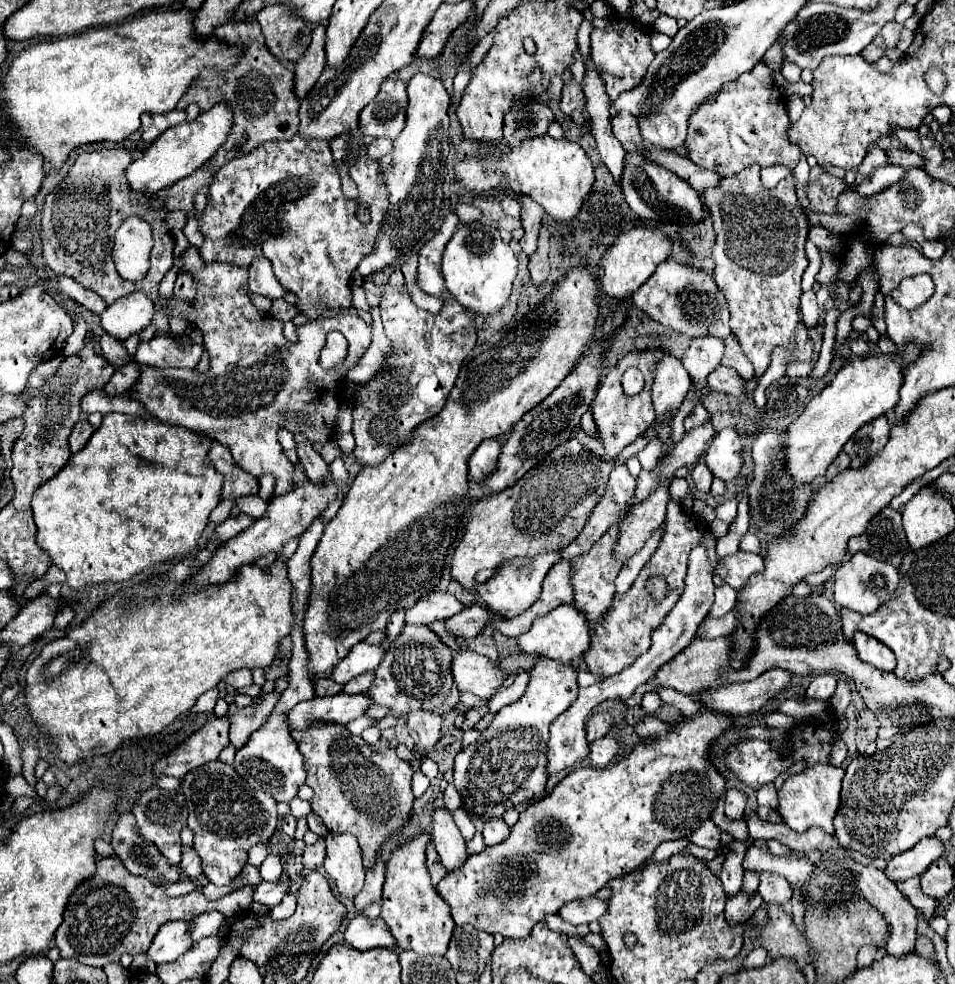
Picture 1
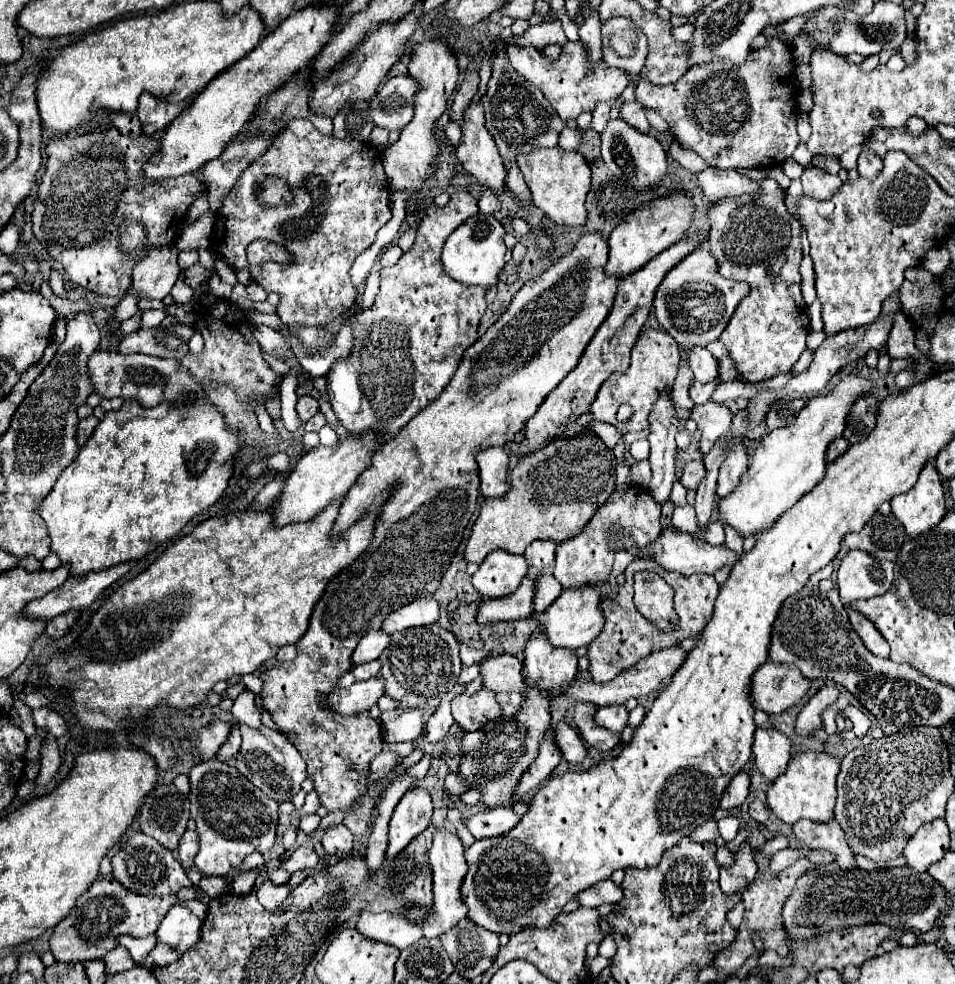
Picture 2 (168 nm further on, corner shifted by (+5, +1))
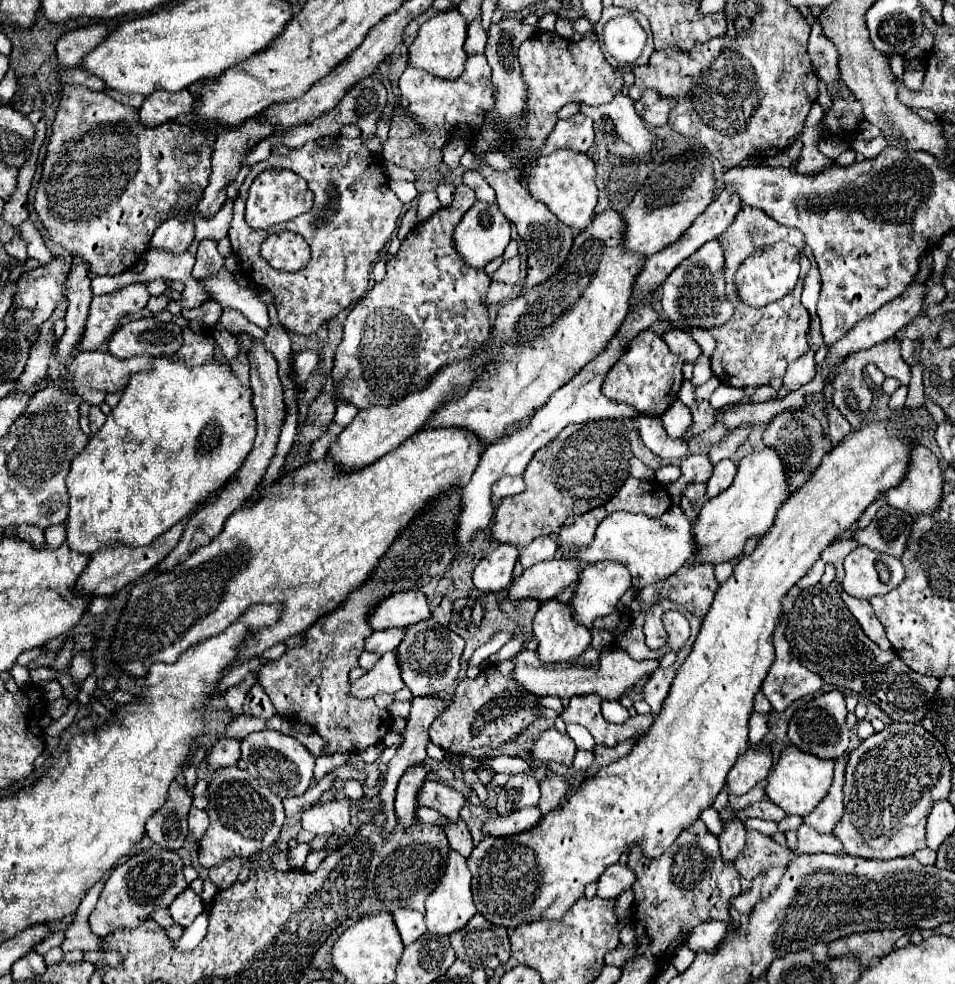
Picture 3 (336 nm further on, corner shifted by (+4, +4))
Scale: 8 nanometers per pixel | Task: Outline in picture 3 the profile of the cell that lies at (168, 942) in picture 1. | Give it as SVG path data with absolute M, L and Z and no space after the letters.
M191 889L179 893L175 897L175 901L169 905L169 913L171 913L173 921L179 923L179 925L183 925L183 927L189 927L193 923L193 919L199 913L203 913L203 909L205 907L203 907L201 897L195 891L191 891Z

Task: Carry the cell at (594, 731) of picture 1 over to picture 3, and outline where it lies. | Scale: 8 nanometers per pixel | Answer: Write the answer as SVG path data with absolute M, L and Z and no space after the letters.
M603 701L601 703L603 709L603 717L609 723L625 723L629 719L629 711L619 703L619 701Z

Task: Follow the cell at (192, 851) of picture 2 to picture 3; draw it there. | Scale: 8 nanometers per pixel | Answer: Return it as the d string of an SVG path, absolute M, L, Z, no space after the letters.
M191 807L189 811L189 839L191 841L199 841L205 833L209 825L209 817L203 809L197 809L197 807Z

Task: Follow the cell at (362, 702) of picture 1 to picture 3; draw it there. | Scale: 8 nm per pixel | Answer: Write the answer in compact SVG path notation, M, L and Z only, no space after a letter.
M391 651L385 653L367 675L351 683L351 695L367 699L375 697L377 693L397 693L403 687L405 683L399 675L399 663L395 659L395 651Z

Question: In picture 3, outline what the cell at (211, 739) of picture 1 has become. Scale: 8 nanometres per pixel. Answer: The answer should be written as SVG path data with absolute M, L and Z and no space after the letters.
M241 715L241 717L235 717L233 723L227 727L227 737L243 739L249 733L265 731L265 729L267 729L265 719L257 719L257 717L251 717L251 715Z

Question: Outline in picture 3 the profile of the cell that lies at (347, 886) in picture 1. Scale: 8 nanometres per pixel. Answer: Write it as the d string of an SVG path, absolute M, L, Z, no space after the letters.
M333 799L327 803L315 803L311 809L301 813L301 825L305 831L311 831L313 835L343 835L345 827L349 827L349 809L351 801L345 799Z

